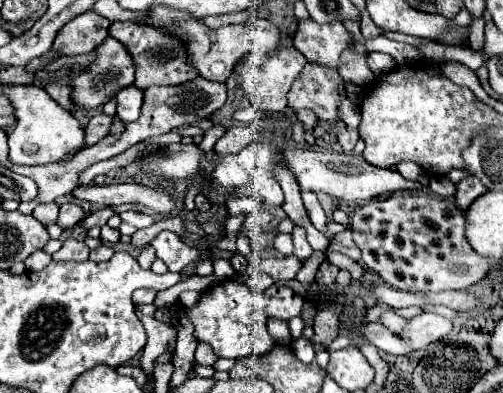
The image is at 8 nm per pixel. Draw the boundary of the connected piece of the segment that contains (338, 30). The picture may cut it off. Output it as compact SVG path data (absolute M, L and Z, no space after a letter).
M310 18L298 24L298 32L294 36L294 48L300 50L308 62L334 70L338 70L342 62L340 56L352 46L352 42L354 36L342 24L318 24Z

